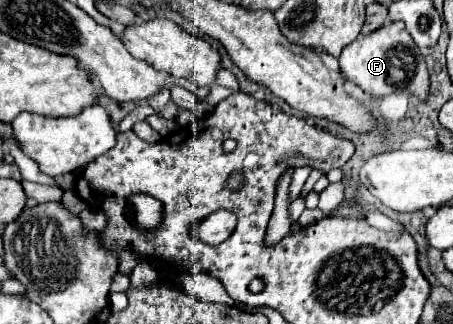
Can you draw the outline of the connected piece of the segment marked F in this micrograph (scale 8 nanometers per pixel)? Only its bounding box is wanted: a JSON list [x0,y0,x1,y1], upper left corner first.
[338,22,430,102]

